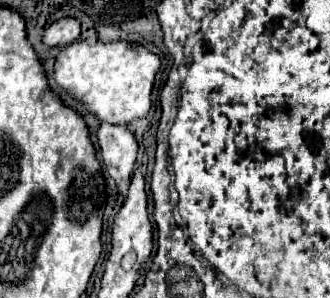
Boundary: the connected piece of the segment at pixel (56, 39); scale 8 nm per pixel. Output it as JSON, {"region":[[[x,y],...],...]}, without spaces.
{"region":[[[62,18],[58,22],[54,22],[46,32],[42,42],[50,48],[54,46],[68,46],[72,42],[76,42],[80,36],[80,22],[74,18]]]}

